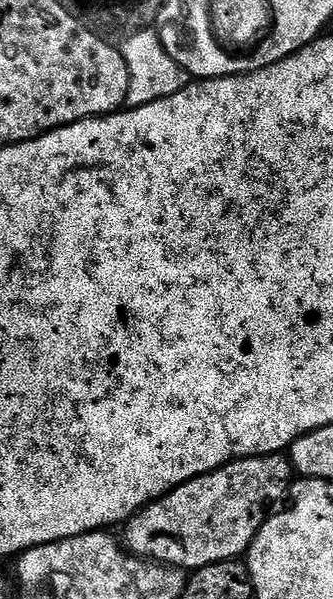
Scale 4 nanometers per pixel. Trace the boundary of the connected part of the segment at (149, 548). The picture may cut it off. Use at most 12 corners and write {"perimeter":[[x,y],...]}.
{"perimeter":[[288,456],[239,457],[124,526],[128,552],[192,571],[248,554]]}

